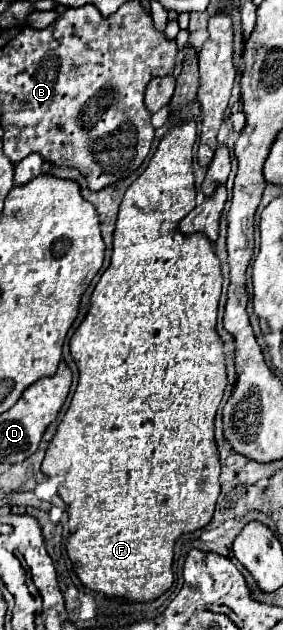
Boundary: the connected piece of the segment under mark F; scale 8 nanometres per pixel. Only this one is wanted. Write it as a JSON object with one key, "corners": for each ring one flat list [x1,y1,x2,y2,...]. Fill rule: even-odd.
{"corners":[[194,121,182,123,168,131,168,135,160,141,154,157,150,159,148,169,128,187,116,221,114,231,114,251,112,251,112,263,102,273,94,293,92,293,92,307,74,333,70,341,72,357,80,371,80,381,76,387,76,393,72,397,70,409,66,411,56,437,52,439,46,457,42,461,42,473,46,477,64,477,64,483,58,487,58,495,68,507,68,543,66,553,74,565,74,573,78,575,80,583,88,589,94,589,98,593,104,593,108,599,118,597,124,601,134,603,150,603,158,599,162,593,166,593,174,581,172,575,172,559,174,559,174,545,182,533,190,533,196,529,202,529,210,523,216,507,216,499,220,495,220,459,214,443,214,415,222,401,222,393,226,387,226,363,224,363,224,343,220,341,216,333,216,311,218,311,218,299,222,291,222,273,220,273,220,261,212,247,212,261,180,261,190,257,190,239,184,237,178,231,178,223,196,207,196,189,194,189,194,175,192,175,192,147,196,143,196,125],[200,479,206,479,204,485,200,485]]}

